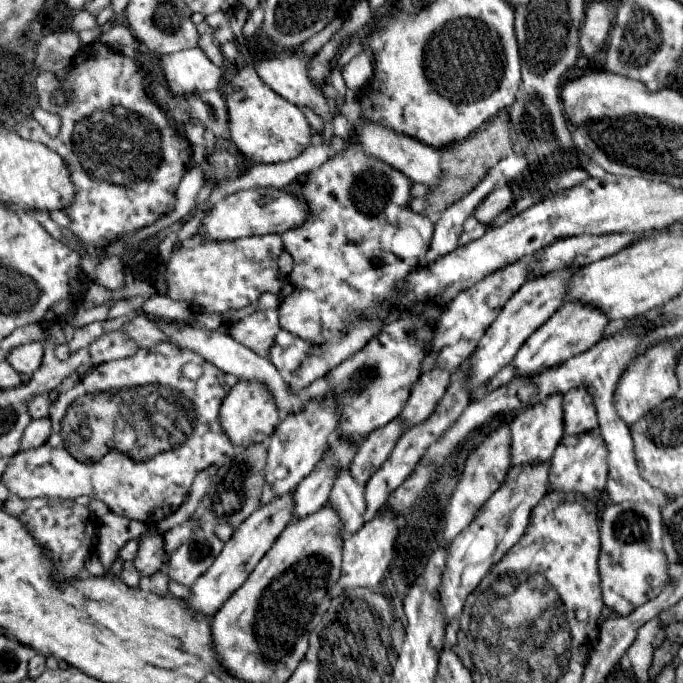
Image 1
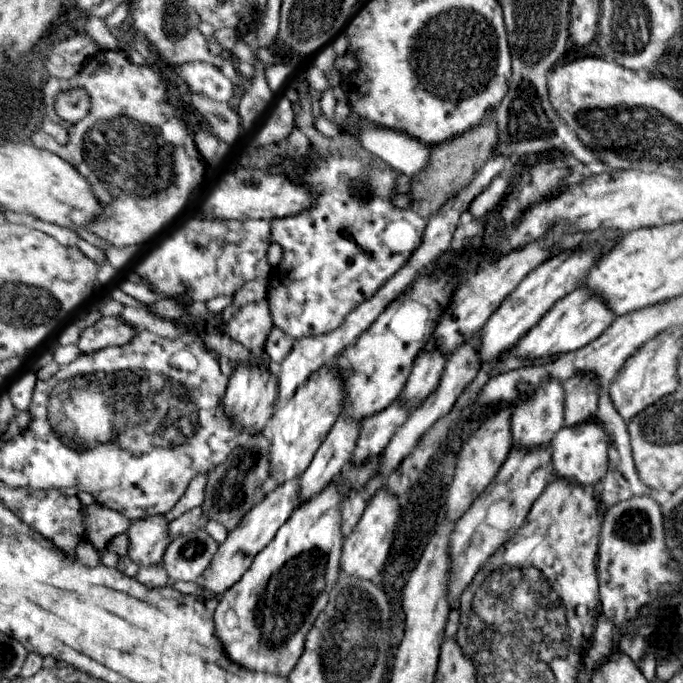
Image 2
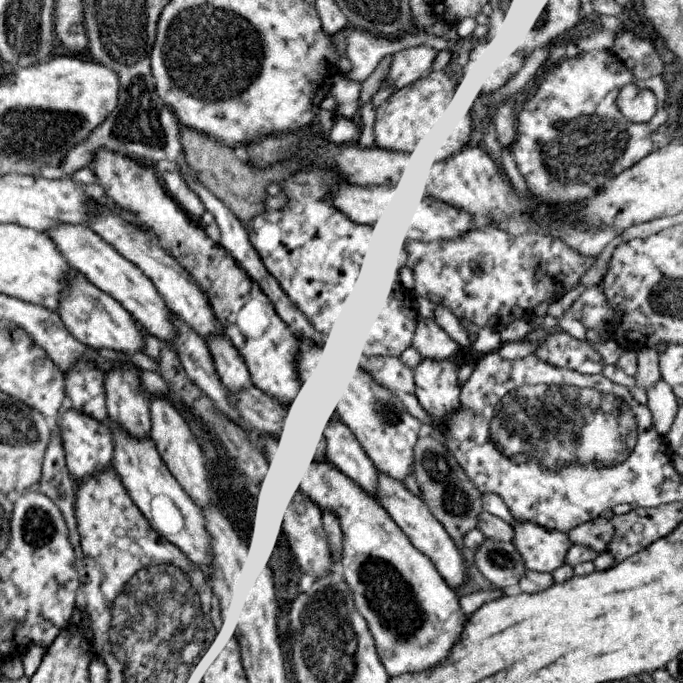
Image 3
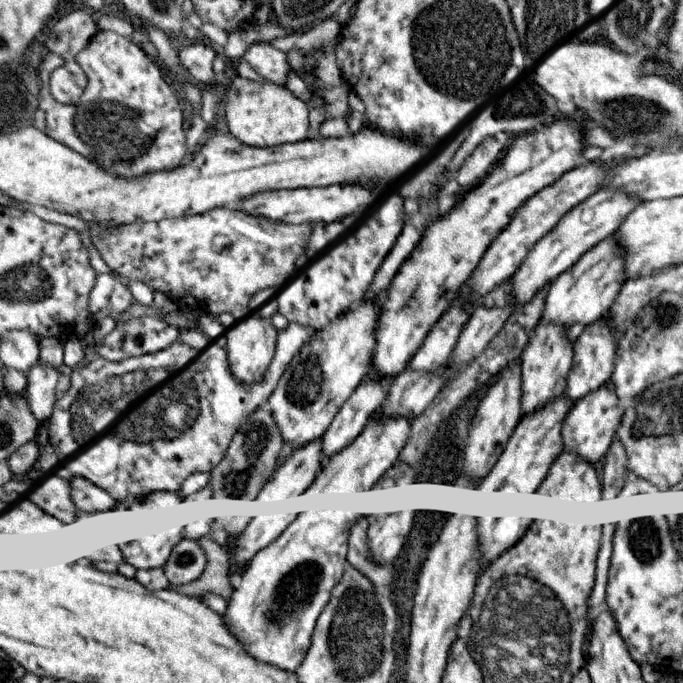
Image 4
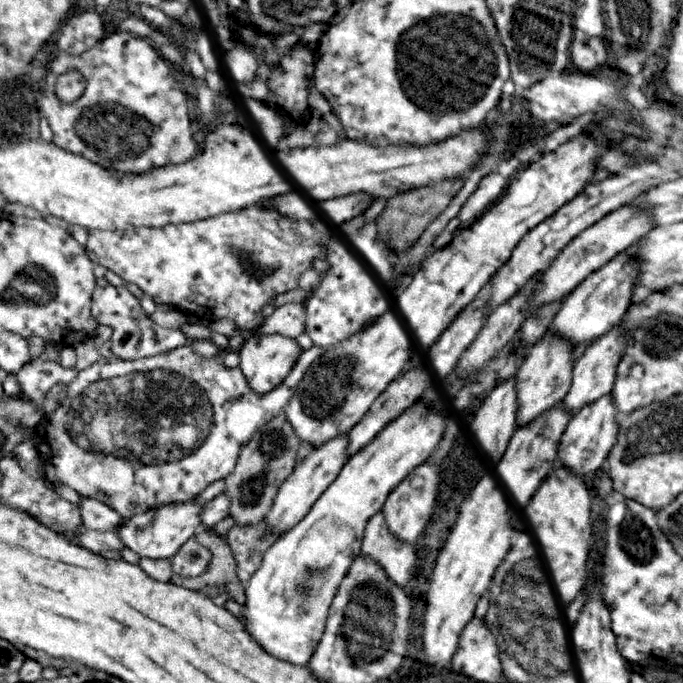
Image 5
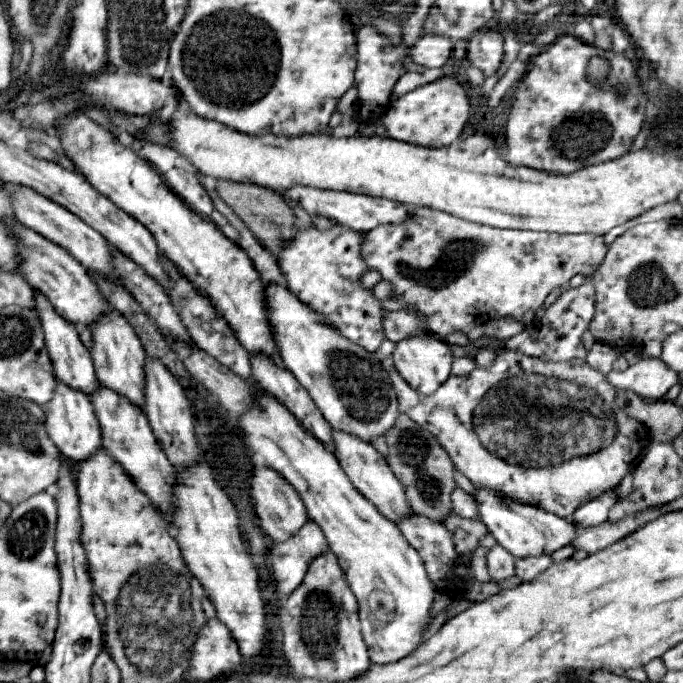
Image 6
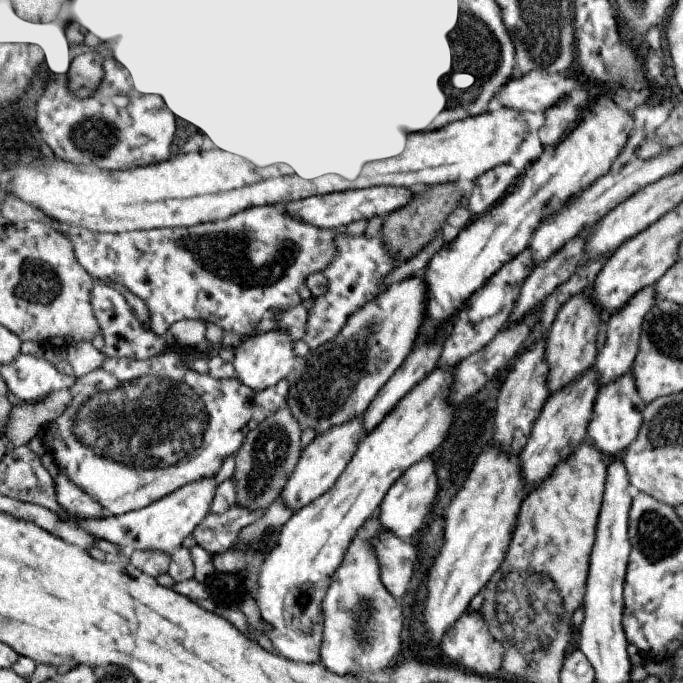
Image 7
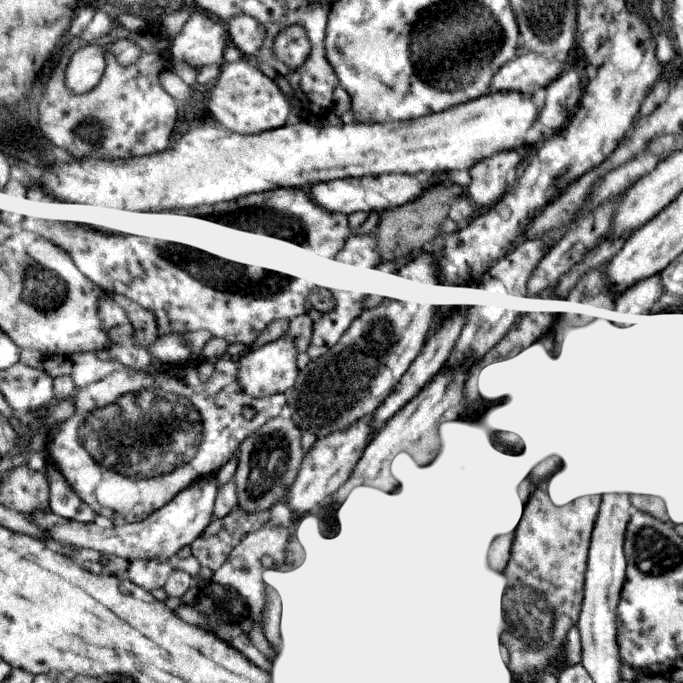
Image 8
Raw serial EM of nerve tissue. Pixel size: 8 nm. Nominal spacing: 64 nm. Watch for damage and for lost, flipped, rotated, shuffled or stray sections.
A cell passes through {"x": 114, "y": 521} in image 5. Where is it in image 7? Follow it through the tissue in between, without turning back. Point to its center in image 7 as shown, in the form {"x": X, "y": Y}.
{"x": 78, "y": 501}

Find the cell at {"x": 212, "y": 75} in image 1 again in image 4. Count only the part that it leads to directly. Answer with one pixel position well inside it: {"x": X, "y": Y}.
{"x": 198, "y": 58}

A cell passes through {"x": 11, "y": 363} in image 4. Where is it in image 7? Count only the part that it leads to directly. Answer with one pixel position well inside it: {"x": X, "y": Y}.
{"x": 0, "y": 345}

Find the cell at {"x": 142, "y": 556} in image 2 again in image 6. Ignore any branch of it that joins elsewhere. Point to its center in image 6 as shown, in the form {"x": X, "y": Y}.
{"x": 524, "y": 531}

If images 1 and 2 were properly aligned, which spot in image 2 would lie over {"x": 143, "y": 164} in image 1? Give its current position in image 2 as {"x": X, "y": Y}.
{"x": 159, "y": 180}

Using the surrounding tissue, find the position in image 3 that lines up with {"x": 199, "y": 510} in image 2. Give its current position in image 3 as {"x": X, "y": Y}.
{"x": 489, "y": 518}

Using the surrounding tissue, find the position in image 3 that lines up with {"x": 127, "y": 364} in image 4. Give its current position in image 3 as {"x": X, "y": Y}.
{"x": 576, "y": 376}

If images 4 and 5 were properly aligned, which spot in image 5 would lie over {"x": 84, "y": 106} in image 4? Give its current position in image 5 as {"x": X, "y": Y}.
{"x": 88, "y": 110}

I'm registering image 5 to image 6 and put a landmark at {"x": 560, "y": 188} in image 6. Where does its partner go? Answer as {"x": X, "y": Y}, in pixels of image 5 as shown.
{"x": 130, "y": 183}

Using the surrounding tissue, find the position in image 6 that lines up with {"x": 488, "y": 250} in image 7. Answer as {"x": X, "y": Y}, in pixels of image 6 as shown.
{"x": 194, "y": 250}

